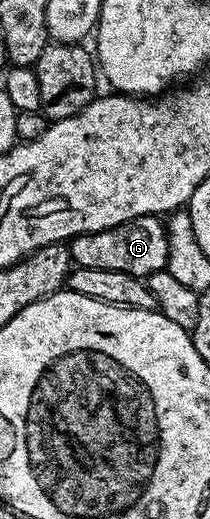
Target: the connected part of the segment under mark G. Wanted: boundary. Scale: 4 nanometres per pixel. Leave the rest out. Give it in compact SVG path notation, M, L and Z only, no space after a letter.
M147 214L133 222L124 222L109 230L99 230L93 234L79 234L71 239L73 263L79 269L93 270L106 268L114 272L130 272L137 276L147 276L165 269L168 264L168 232L165 223L157 215Z

